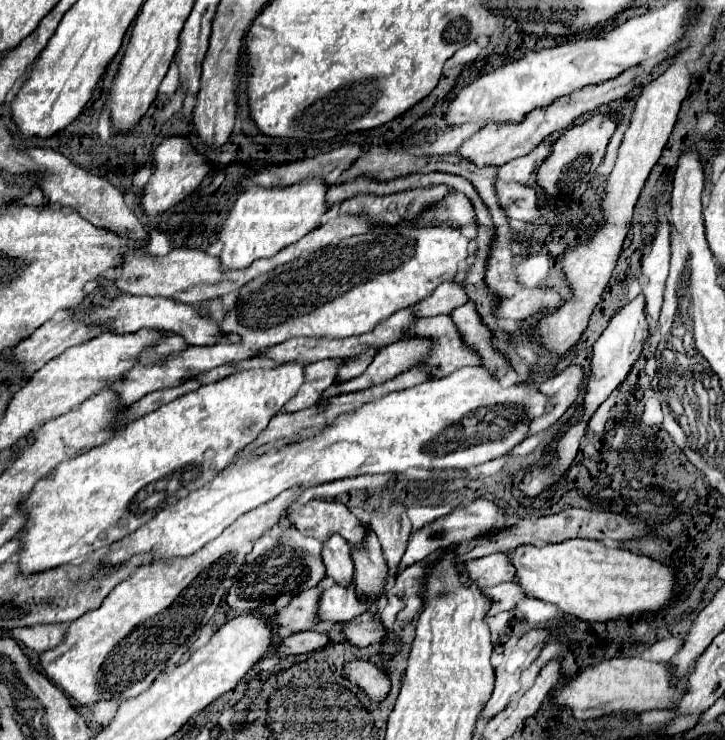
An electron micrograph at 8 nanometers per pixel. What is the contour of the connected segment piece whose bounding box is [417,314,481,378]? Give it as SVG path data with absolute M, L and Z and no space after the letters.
M449 314L421 318L421 322L417 322L417 336L429 336L435 340L433 354L425 360L433 378L441 378L463 366L481 364L479 354L463 340Z

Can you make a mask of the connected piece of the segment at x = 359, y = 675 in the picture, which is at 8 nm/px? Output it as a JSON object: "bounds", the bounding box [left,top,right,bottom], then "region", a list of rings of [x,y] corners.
{"bounds":[345,660,389,702],"region":[[[363,660],[349,662],[345,664],[345,676],[355,684],[359,684],[375,702],[381,702],[389,692],[389,678],[385,676],[383,668],[379,668],[377,664]]]}

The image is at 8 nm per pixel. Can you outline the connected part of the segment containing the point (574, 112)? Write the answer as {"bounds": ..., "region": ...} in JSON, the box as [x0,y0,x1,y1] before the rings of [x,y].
{"bounds":[457,56,673,166],"region":[[[665,56],[665,58],[659,58],[655,62],[655,66],[651,66],[651,70],[645,70],[641,76],[635,76],[633,78],[633,72],[639,70],[639,66],[633,66],[625,72],[621,72],[619,76],[615,76],[613,80],[607,80],[603,84],[597,84],[597,86],[591,86],[591,88],[581,88],[573,94],[567,94],[567,96],[561,96],[557,98],[553,104],[545,106],[545,108],[535,108],[531,110],[529,114],[525,114],[525,118],[521,122],[503,122],[503,124],[487,124],[483,130],[479,130],[477,134],[473,134],[459,150],[457,154],[473,160],[477,166],[487,166],[487,164],[493,164],[493,166],[503,166],[515,158],[521,158],[525,156],[531,148],[535,148],[541,140],[545,140],[548,136],[559,130],[565,130],[566,127],[571,126],[579,116],[583,116],[585,112],[593,112],[595,108],[599,106],[605,106],[605,104],[611,104],[615,100],[623,100],[627,98],[633,90],[639,90],[643,88],[645,82],[657,78],[661,74],[661,70],[665,70],[665,66],[669,66],[673,62],[671,56]]]}

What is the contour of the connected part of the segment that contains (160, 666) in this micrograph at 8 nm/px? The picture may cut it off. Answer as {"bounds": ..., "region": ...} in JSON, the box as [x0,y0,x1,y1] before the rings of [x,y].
{"bounds":[41,486,305,706],"region":[[[293,486],[281,492],[277,498],[269,500],[267,504],[237,518],[219,538],[215,538],[213,542],[209,542],[209,546],[203,546],[191,556],[157,560],[137,568],[133,576],[117,584],[105,596],[99,608],[89,610],[81,618],[71,622],[63,644],[41,654],[41,666],[47,678],[55,686],[63,688],[69,696],[73,696],[79,704],[85,704],[85,706],[91,706],[93,702],[99,702],[99,700],[107,700],[111,696],[131,698],[145,692],[153,684],[153,680],[163,670],[177,664],[181,656],[187,652],[187,648],[199,638],[201,628],[215,614],[217,606],[223,602],[223,596],[225,596],[223,580],[231,572],[237,572],[241,568],[241,564],[245,562],[245,556],[253,548],[253,542],[259,540],[265,532],[269,532],[279,522],[279,518],[285,516],[289,504],[303,492],[305,492],[303,486]]]}

